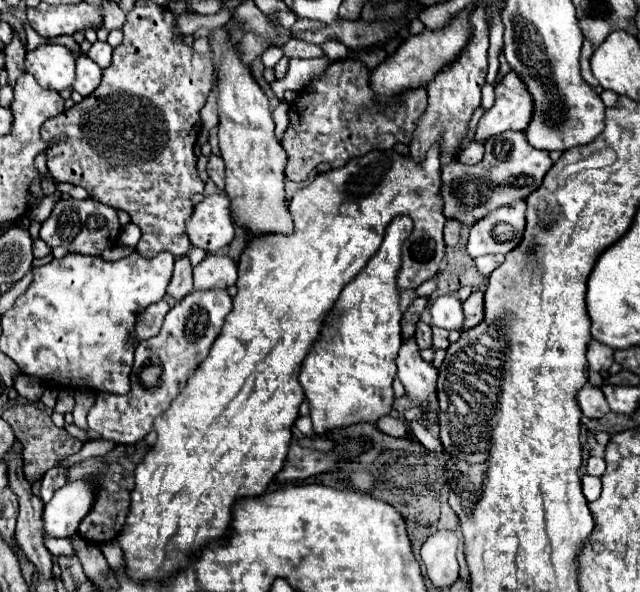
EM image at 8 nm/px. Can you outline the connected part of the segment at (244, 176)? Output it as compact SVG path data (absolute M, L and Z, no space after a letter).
M214 30L214 60L216 64L216 90L218 90L218 142L220 156L226 164L224 192L230 198L230 218L250 238L284 234L292 236L294 222L288 212L284 192L284 168L288 162L286 150L274 136L274 120L268 98L254 82L250 68L238 58L236 44L230 42L228 32Z

